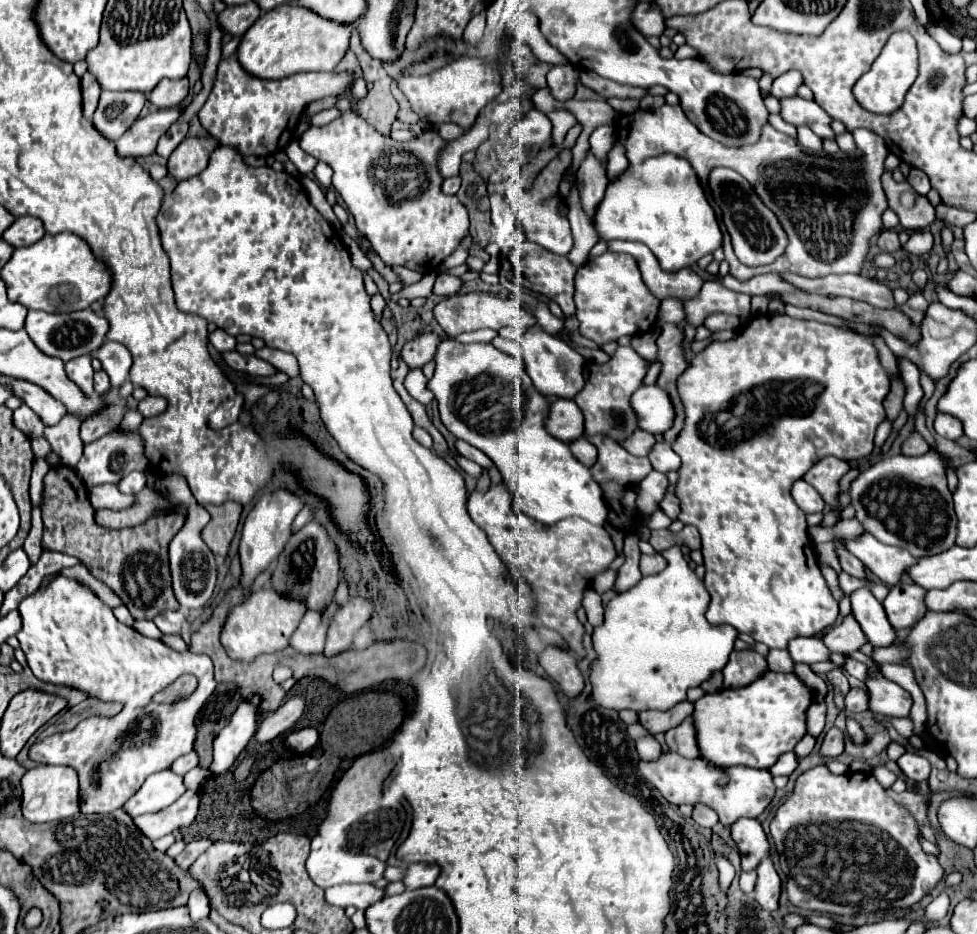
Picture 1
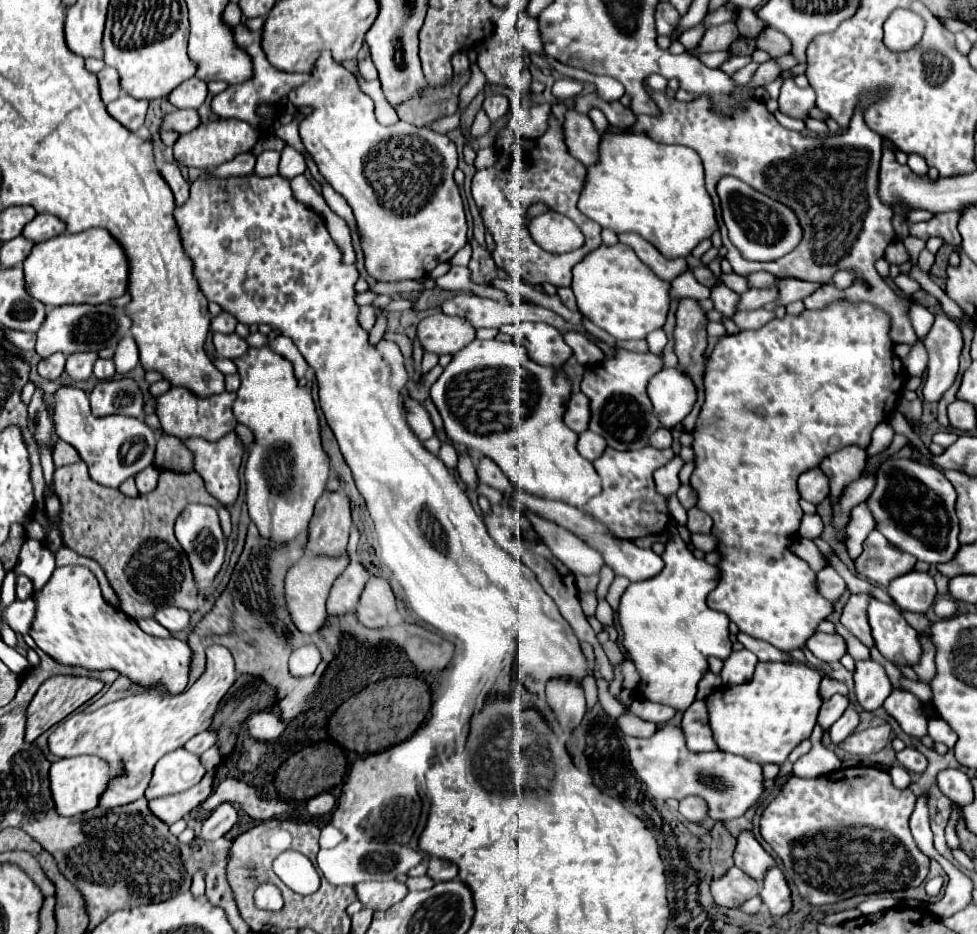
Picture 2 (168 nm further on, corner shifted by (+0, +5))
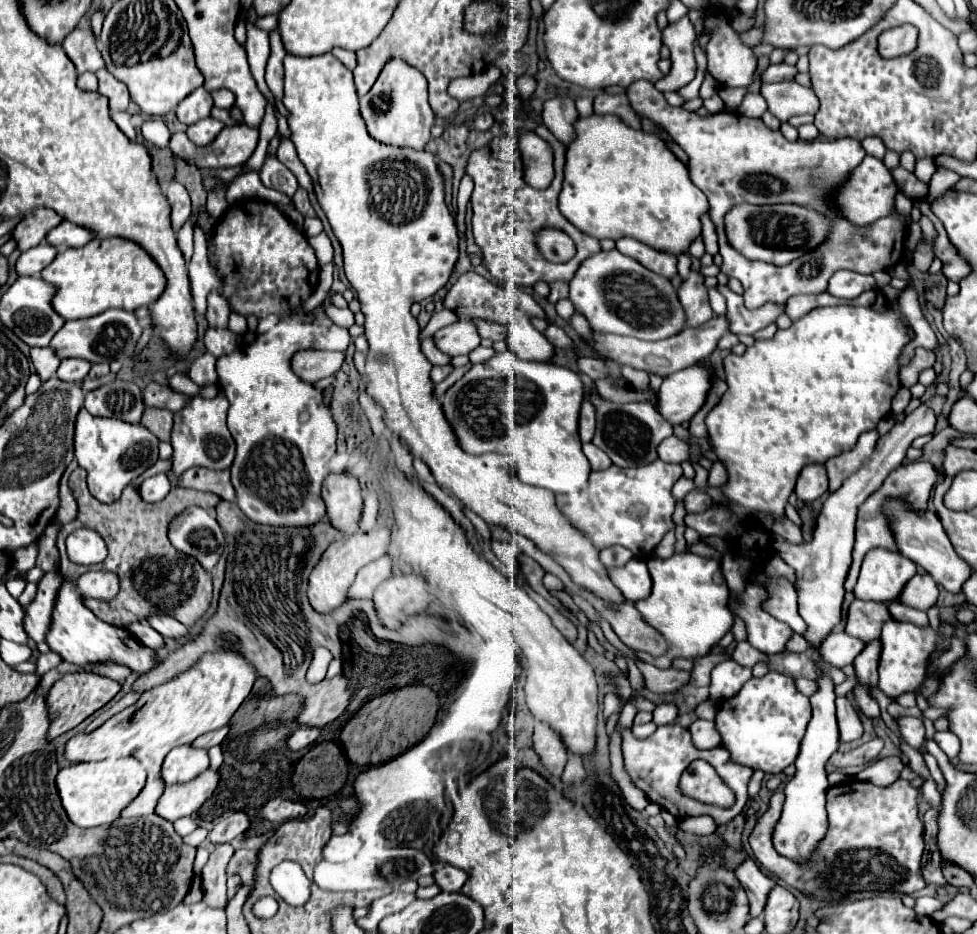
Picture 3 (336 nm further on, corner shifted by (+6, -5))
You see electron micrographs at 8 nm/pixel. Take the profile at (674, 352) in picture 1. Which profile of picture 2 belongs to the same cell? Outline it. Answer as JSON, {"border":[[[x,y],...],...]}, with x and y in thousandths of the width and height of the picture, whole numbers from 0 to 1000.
{"border":[[[699,320],[695,324],[695,331],[691,335],[693,346],[689,352],[691,363],[691,380],[695,384],[695,395],[707,404],[707,408],[713,414],[713,429],[709,434],[709,440],[701,446],[699,459],[703,464],[709,461],[711,449],[715,444],[718,431],[720,431],[720,395],[722,395],[722,372],[724,372],[724,342],[722,333],[713,327],[709,320]]]}

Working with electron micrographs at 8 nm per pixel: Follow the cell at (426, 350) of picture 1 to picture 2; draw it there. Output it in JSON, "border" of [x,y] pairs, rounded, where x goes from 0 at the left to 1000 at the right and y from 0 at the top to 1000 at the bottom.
{"border":[[[447,335],[435,339],[427,348],[427,363],[437,378],[464,380],[486,363],[486,352],[472,339],[458,339]]]}

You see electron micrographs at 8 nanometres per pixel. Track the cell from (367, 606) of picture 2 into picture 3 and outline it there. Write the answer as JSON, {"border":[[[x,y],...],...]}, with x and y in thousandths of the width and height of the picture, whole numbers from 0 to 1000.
{"border":[[[412,613],[390,624],[382,637],[390,665],[404,673],[417,661],[431,656],[443,643],[443,635],[435,628],[435,618],[427,613]]]}

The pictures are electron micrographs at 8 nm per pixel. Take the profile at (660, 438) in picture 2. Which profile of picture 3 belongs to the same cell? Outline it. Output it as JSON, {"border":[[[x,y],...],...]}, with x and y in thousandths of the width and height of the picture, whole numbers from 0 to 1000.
{"border":[[[689,466],[689,468],[683,468],[683,470],[675,476],[672,485],[675,485],[675,491],[677,491],[677,494],[697,498],[697,496],[705,494],[705,489],[707,489],[707,479],[705,479],[701,472],[697,472],[697,470],[693,470],[693,468]]]}

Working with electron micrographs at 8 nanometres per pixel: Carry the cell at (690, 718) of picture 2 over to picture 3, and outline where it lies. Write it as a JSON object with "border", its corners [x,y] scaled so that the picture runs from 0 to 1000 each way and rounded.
{"border":[[[715,770],[705,778],[705,783],[707,783],[709,796],[713,802],[726,802],[726,800],[738,798],[738,787],[734,785],[732,774],[728,774],[728,772]]]}

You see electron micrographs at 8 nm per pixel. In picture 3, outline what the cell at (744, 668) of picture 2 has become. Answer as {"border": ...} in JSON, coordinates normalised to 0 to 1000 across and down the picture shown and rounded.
{"border":[[[740,708],[728,718],[728,748],[748,748],[769,725],[769,716],[752,708]]]}

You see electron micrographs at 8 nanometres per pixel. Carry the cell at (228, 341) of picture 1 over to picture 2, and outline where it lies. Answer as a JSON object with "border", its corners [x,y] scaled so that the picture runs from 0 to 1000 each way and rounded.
{"border":[[[230,333],[216,342],[216,352],[218,352],[218,357],[230,357],[230,359],[234,359],[234,357],[241,354],[241,350],[243,350],[241,339],[236,339],[236,337],[230,335]]]}

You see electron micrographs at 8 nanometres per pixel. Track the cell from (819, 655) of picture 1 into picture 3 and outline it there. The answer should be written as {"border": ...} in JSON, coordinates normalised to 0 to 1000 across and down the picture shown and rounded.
{"border":[[[861,676],[861,678],[851,678],[840,688],[838,699],[846,710],[851,710],[855,714],[865,714],[875,708],[875,703],[883,697],[883,693],[885,693],[885,688],[881,684],[871,682],[865,676]]]}

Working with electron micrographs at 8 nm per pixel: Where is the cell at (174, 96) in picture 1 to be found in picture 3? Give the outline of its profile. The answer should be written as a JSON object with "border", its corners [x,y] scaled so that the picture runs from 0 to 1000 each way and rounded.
{"border":[[[204,93],[200,95],[191,106],[187,106],[181,115],[181,125],[185,132],[189,134],[198,134],[210,125],[216,123],[216,117],[218,117],[218,106],[216,106],[216,100],[210,97],[210,93]]]}

